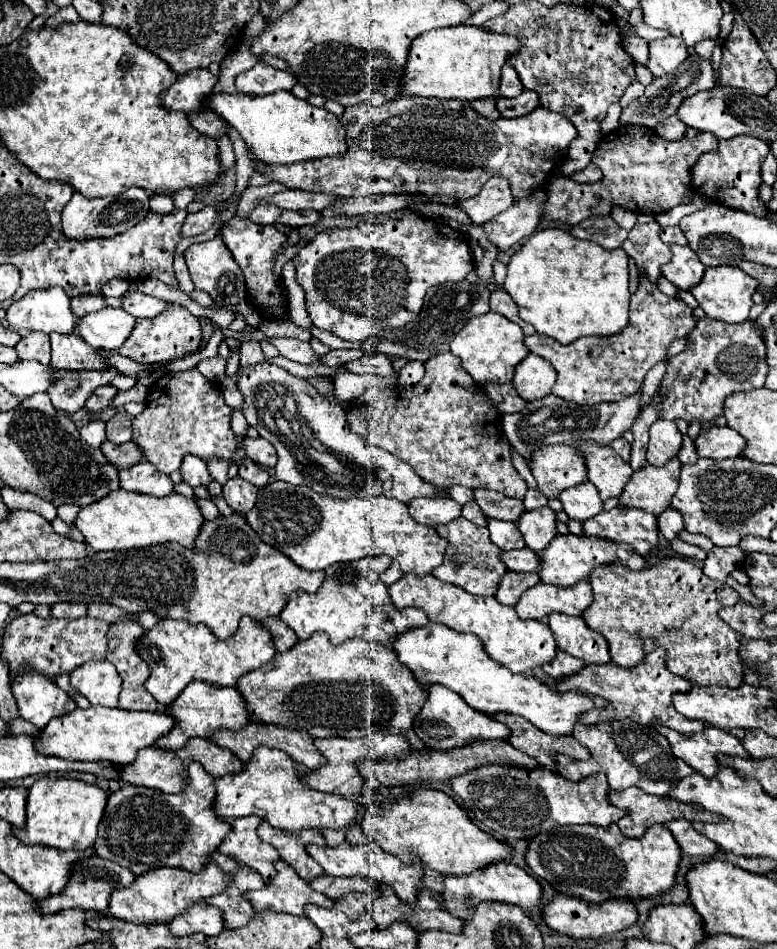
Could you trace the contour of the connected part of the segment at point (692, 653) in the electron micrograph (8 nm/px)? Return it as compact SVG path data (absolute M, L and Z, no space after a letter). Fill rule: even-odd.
M665 559L649 571L625 571L623 567L601 567L589 581L595 601L583 611L585 623L601 633L619 667L637 667L657 647L669 653L669 671L693 679L701 687L739 687L745 663L739 657L737 633L717 615L721 607L739 601L737 591L703 575L689 559Z

